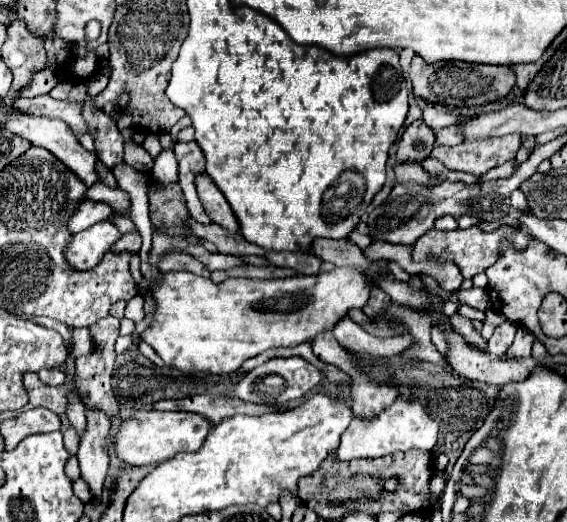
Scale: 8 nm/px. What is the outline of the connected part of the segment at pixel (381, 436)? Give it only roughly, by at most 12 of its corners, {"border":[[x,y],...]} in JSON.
{"border":[[398,397],[374,419],[354,419],[338,459],[432,451],[438,423]]}

